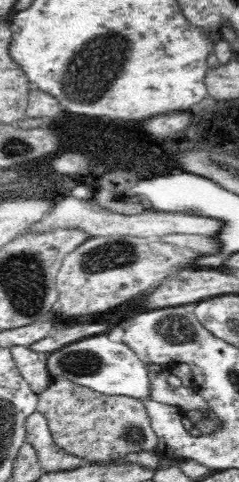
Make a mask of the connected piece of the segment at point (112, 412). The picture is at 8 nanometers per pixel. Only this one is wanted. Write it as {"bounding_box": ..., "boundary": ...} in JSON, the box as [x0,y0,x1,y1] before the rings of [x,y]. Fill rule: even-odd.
{"bounding_box":[37,380,158,463],"boundary":[[[68,380],[51,383],[38,397],[37,409],[47,419],[54,442],[75,457],[90,463],[105,463],[124,459],[130,453],[158,448],[158,437],[151,428],[142,400],[104,395]]]}

